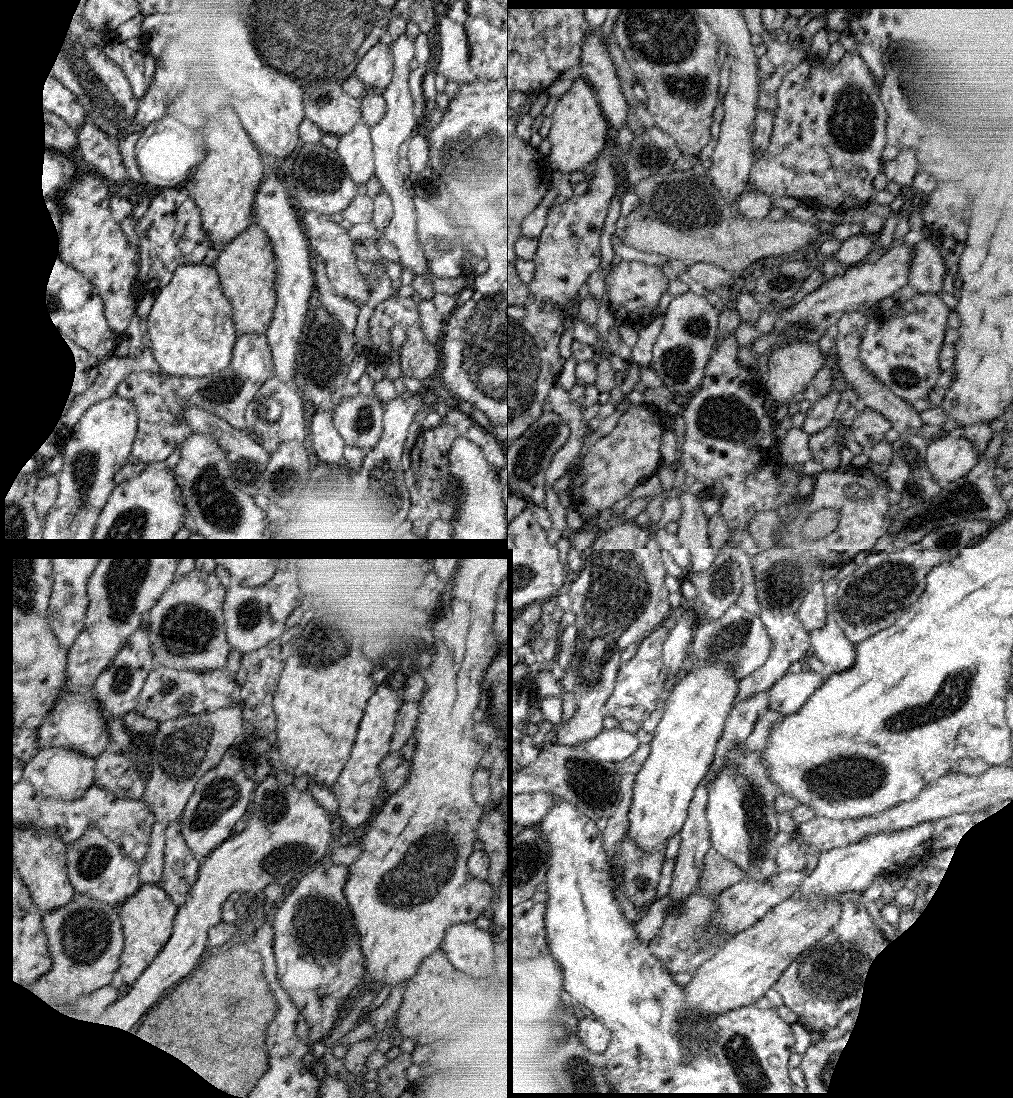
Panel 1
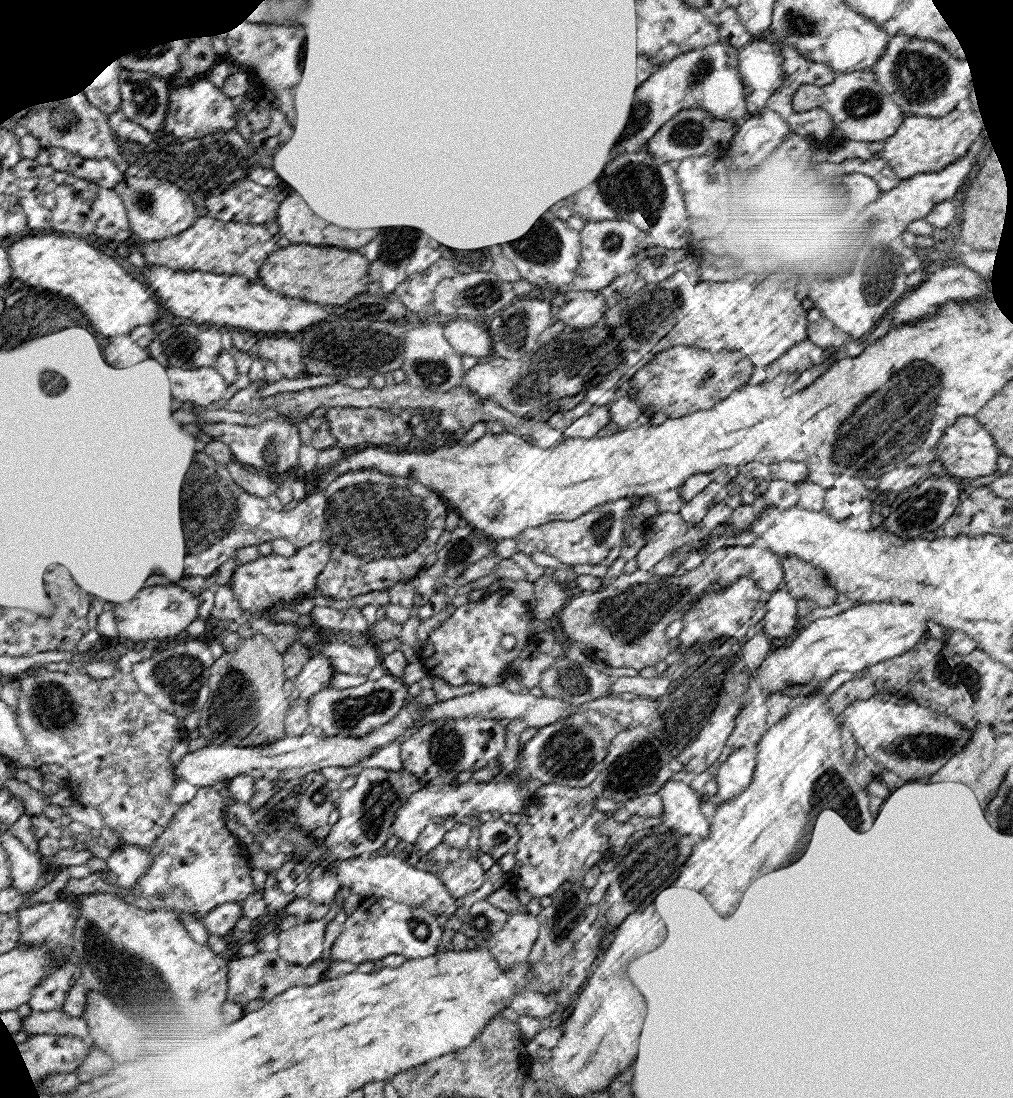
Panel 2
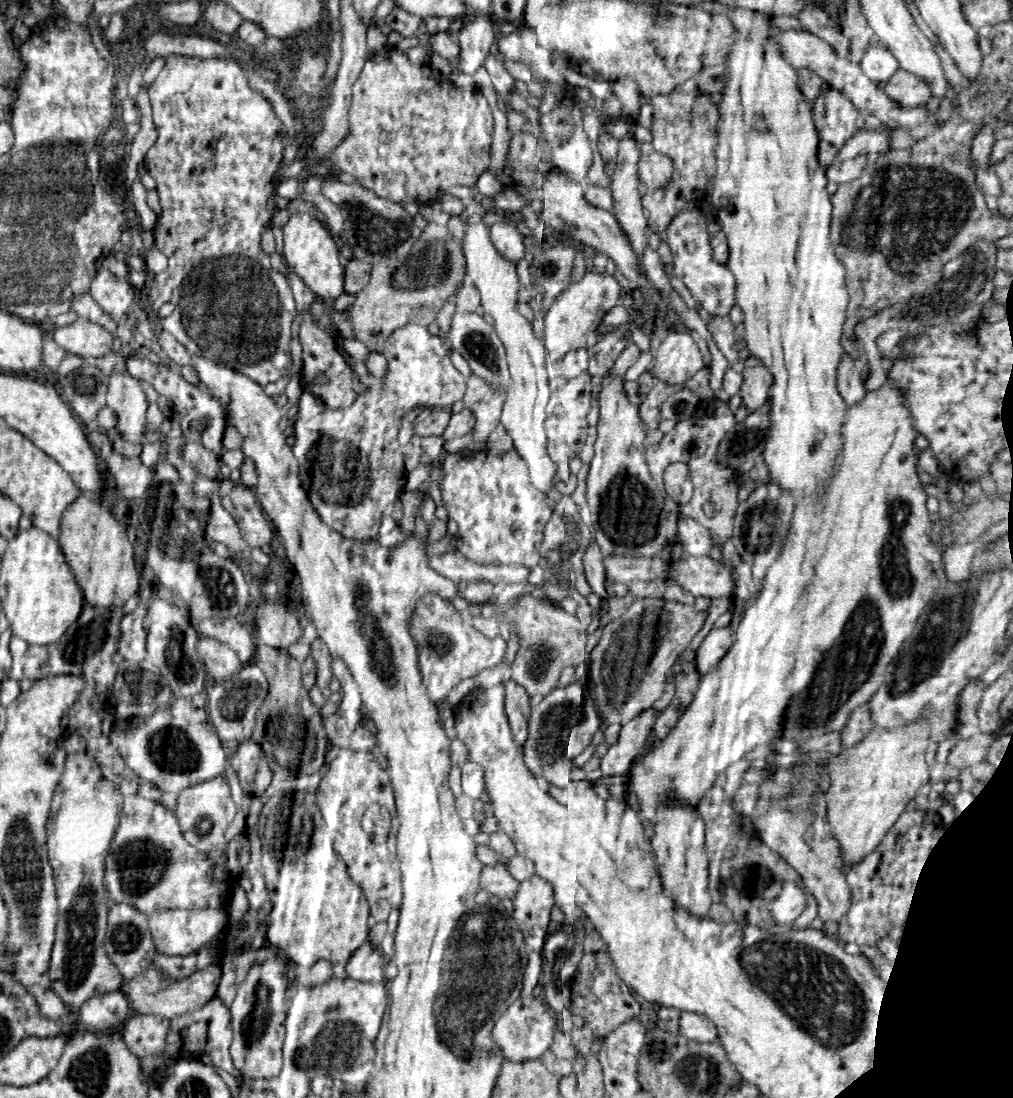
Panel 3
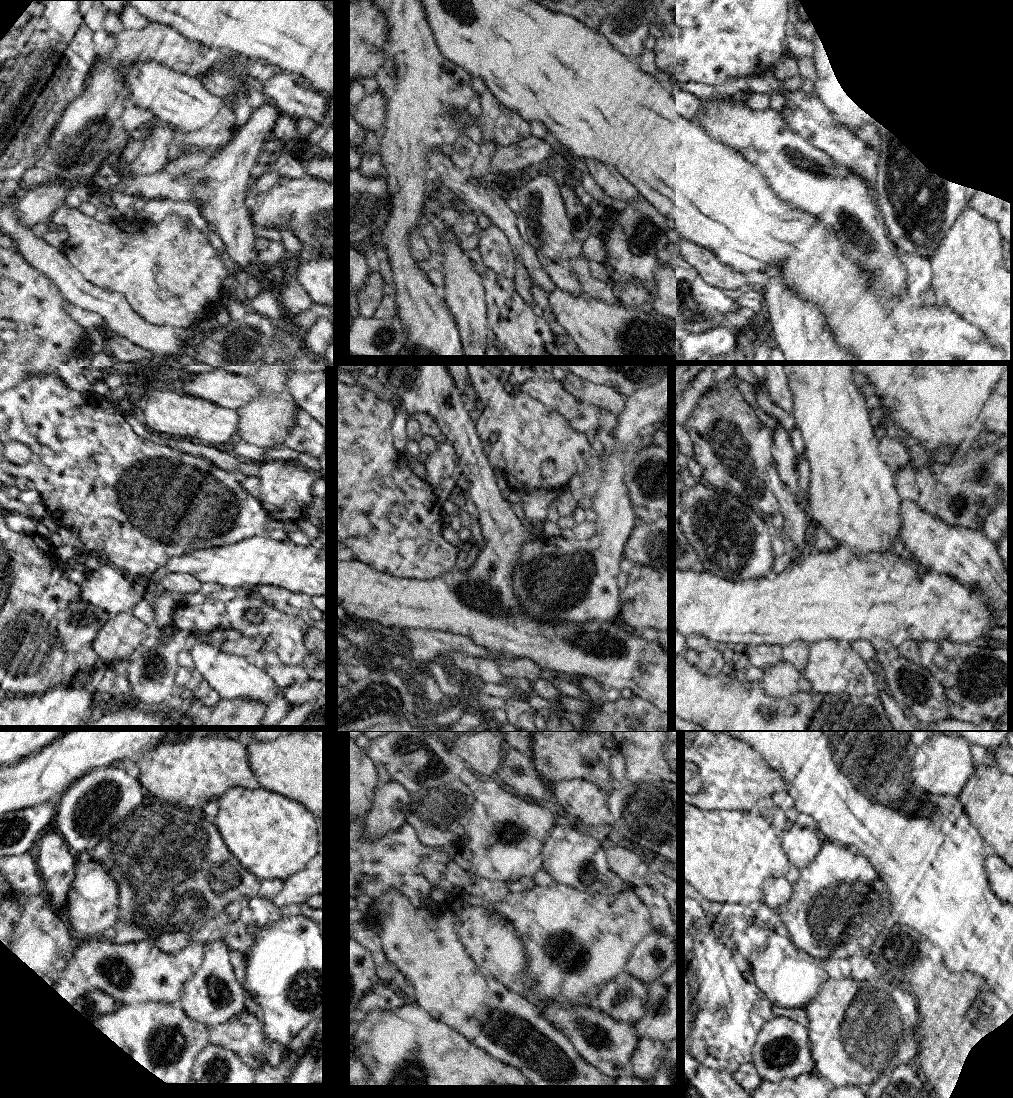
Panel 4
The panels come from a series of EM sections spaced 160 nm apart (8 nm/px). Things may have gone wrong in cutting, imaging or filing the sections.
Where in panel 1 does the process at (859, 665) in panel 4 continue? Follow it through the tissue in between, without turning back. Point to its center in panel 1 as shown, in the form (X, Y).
(528, 810)

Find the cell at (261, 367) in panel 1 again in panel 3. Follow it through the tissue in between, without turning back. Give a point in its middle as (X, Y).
(89, 650)

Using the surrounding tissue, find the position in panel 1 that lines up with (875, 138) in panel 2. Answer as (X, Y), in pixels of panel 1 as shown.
(140, 875)

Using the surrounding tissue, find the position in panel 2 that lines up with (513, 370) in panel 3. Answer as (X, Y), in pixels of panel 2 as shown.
(372, 728)

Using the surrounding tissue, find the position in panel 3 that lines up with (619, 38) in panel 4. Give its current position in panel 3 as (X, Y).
(864, 320)

